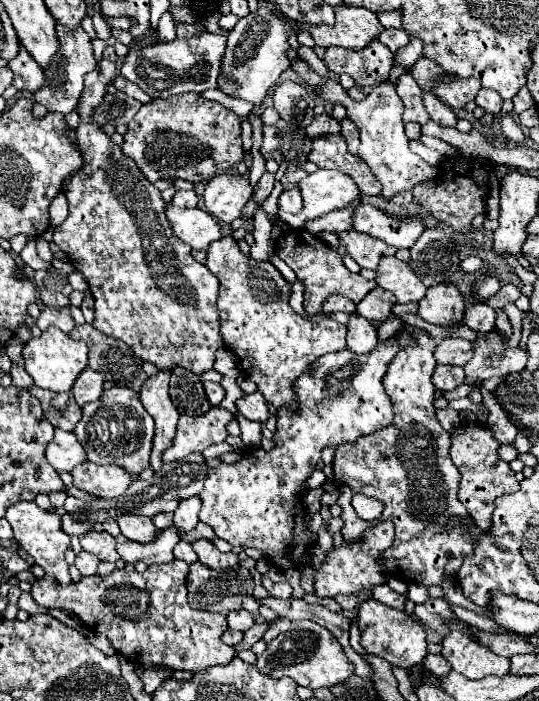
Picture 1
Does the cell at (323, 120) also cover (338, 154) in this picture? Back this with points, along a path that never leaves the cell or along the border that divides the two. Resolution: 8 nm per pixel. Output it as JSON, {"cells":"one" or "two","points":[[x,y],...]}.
{"cells":"two","points":[[312,139],[320,138],[321,136],[326,136],[329,134],[340,133]]}

